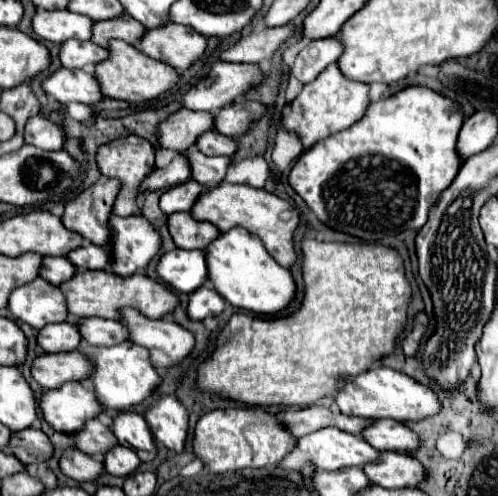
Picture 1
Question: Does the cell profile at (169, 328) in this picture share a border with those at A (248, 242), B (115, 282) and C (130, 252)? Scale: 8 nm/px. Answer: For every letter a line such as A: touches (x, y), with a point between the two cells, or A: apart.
A: apart
B: touches (140, 312)
C: apart

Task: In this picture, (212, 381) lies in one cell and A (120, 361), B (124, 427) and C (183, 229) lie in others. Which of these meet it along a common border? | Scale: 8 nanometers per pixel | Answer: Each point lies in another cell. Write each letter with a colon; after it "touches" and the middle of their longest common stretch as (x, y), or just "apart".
A: apart
B: apart
C: apart

